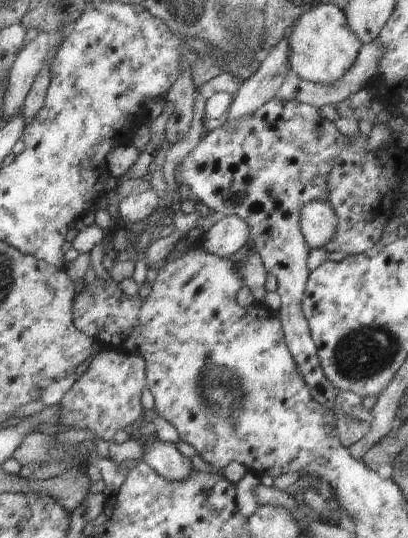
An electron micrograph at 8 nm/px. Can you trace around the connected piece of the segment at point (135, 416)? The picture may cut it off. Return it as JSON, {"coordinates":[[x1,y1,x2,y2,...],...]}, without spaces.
{"coordinates":[[106,349,94,355,84,374,63,395,60,424,70,430,90,429,99,439,110,443,118,431,127,431,145,420,147,414,140,399,147,386,147,363,142,357]]}

